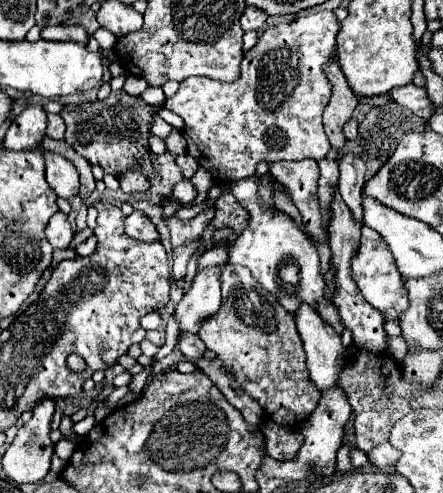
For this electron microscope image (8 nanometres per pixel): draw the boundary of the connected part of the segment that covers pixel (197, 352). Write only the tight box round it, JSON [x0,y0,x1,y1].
[178,335,206,363]

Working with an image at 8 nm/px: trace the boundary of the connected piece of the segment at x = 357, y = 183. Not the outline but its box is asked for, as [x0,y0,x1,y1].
[338,153,366,225]

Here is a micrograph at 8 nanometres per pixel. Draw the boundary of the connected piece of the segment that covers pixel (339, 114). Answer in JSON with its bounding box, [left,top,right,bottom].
[324,59,358,153]

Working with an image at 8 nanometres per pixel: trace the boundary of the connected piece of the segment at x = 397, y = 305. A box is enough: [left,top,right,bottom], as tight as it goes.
[352,225,408,321]

